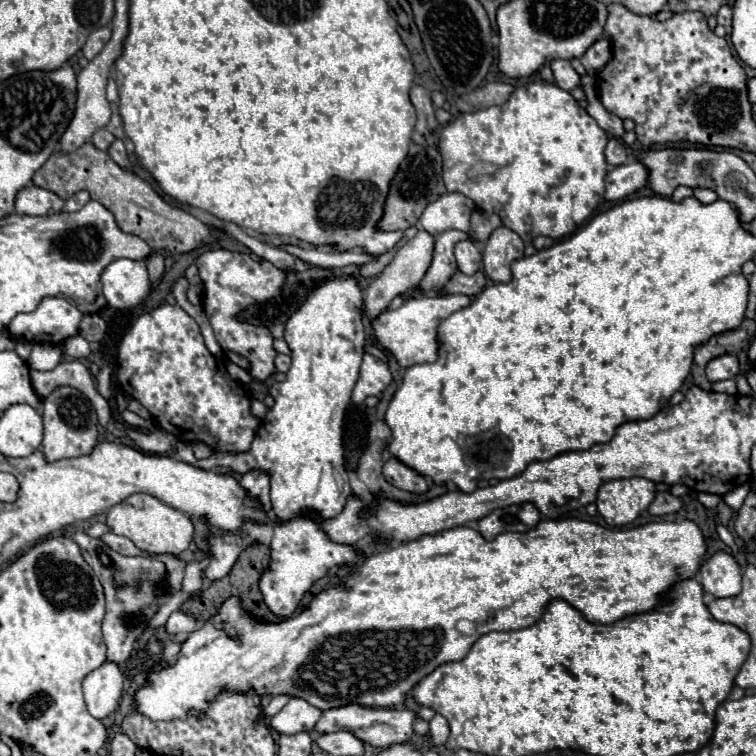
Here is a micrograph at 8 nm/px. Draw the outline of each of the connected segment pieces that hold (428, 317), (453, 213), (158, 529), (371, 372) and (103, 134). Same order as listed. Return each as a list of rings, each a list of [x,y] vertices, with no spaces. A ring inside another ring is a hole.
[[[448,294],[448,296],[418,296],[406,300],[398,310],[382,312],[374,322],[374,336],[384,350],[388,350],[402,368],[410,368],[422,362],[434,362],[438,358],[438,326],[452,312],[466,308],[472,300],[466,294]]]
[[[446,192],[436,202],[428,204],[428,208],[424,210],[424,214],[420,218],[420,226],[424,230],[432,232],[434,236],[444,230],[450,230],[450,228],[470,232],[468,212],[472,216],[474,210],[476,210],[476,204],[472,200],[468,200],[464,194]],[[468,202],[470,202],[470,210],[468,210]]]
[[[132,494],[124,502],[110,508],[106,514],[106,524],[112,528],[114,534],[130,538],[140,550],[146,550],[150,554],[178,556],[190,546],[194,536],[194,524],[184,512],[160,502],[150,494]]]
[[[364,354],[360,376],[354,386],[351,401],[354,404],[362,404],[368,396],[380,396],[390,382],[392,382],[392,374],[388,364],[384,364],[382,360],[376,360],[370,354]]]
[[[106,128],[96,130],[94,136],[92,136],[92,144],[96,144],[96,148],[100,148],[100,150],[104,150],[104,152],[110,148],[110,144],[112,144],[114,140],[116,140],[116,138],[114,138]]]

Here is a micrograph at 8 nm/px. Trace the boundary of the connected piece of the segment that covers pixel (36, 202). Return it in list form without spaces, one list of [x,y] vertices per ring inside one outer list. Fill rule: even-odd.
[[[28,186],[18,192],[16,196],[16,212],[30,214],[30,216],[50,216],[64,208],[64,200],[44,188]]]

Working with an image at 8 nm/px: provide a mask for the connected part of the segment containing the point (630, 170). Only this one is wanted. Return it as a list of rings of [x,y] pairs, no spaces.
[[[640,160],[622,164],[622,166],[614,166],[606,174],[606,200],[618,202],[618,200],[628,198],[630,194],[646,186],[648,174],[650,174],[648,168]]]

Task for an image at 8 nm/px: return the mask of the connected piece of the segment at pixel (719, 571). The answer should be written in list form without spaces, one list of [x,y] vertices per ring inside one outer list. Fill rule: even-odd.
[[[724,550],[708,556],[702,562],[696,578],[704,590],[716,598],[736,596],[736,592],[742,588],[742,568],[736,558]]]

